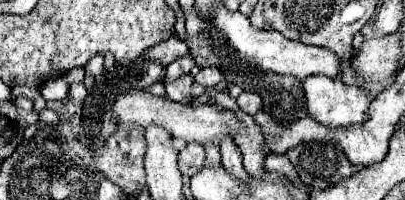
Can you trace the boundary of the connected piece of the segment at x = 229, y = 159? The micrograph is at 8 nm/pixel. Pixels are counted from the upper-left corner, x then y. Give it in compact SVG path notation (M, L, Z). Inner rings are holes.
M223 140L221 144L219 144L219 148L221 148L221 164L231 172L231 174L235 174L237 178L241 178L241 180L247 180L247 172L243 170L243 158L241 158L241 152L239 152L239 148L235 146L235 142L233 140Z

